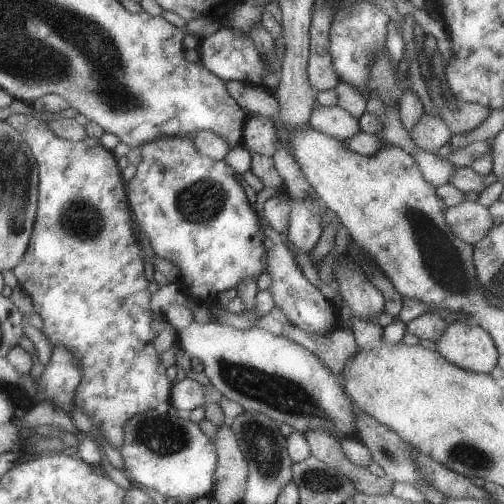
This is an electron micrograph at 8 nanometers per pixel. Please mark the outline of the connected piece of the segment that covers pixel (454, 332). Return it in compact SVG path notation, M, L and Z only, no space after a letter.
M454 321L436 344L437 352L447 362L465 370L489 374L498 365L498 350L490 334L479 325Z

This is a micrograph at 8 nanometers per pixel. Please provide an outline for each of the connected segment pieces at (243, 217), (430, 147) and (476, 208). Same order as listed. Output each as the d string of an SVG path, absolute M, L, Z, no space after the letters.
M183 136L174 137L160 137L157 140L144 144L138 147L141 151L141 162L139 163L137 174L134 178L126 183L127 198L131 212L133 213L134 222L138 229L143 228L147 237L150 239L150 244L154 249L155 256L161 257L164 260L170 261L180 269L179 285L182 293L187 298L194 298L202 303L208 303L210 306L218 303L217 295L225 290L234 289L243 279L253 277L258 279L263 274L265 264L265 247L264 238L261 230L260 218L254 209L254 205L250 204L248 198L245 196L245 190L242 188L238 180L234 176L234 170L229 165L222 161L216 161L212 158L203 156L198 153L192 139L184 138Z
M426 112L409 131L409 135L416 147L432 153L438 153L439 149L452 137L450 130L438 115Z
M463 201L447 207L444 219L451 232L470 245L483 240L494 226L489 208L480 202Z

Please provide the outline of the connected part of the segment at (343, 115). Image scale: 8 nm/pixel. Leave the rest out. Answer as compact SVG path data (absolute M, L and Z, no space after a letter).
M318 106L311 113L309 124L319 132L338 141L356 137L362 130L359 120L340 106Z

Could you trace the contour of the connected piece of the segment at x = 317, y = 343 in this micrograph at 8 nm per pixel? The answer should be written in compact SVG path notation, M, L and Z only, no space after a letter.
M288 326L288 330L281 335L312 352L338 378L344 373L346 364L360 350L352 330L340 326L326 335Z

